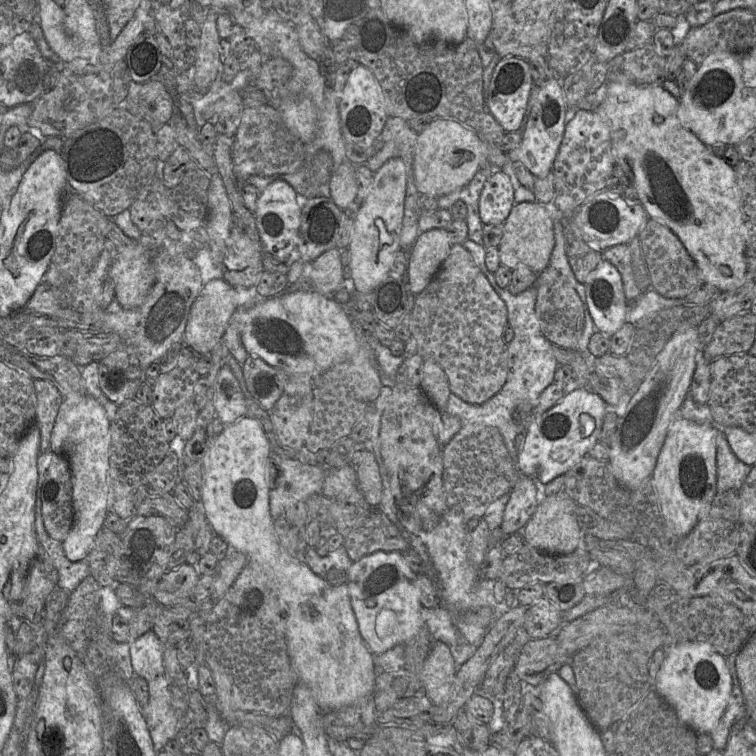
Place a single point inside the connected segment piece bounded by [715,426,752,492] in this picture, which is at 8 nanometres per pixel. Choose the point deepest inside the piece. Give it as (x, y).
(731, 472)

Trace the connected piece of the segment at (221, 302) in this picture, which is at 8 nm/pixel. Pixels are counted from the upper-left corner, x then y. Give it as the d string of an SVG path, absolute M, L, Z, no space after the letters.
M214 278L207 282L193 303L185 333L184 343L195 354L210 355L216 345L224 344L222 339L230 321L238 308L240 292L222 278Z

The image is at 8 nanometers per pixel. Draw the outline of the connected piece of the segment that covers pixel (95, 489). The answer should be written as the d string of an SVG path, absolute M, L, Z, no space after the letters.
M89 394L77 403L63 402L51 435L51 449L56 453L66 455L72 475L72 505L74 511L73 526L63 542L66 557L72 562L86 559L93 548L97 535L104 525L107 512L107 500L110 492L107 475L110 466L110 420L102 405Z

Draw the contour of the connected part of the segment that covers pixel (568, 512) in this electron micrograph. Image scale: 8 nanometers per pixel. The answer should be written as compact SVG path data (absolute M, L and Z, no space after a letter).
M563 490L545 497L522 530L525 543L552 555L566 555L583 545L584 534L575 515L578 504Z

